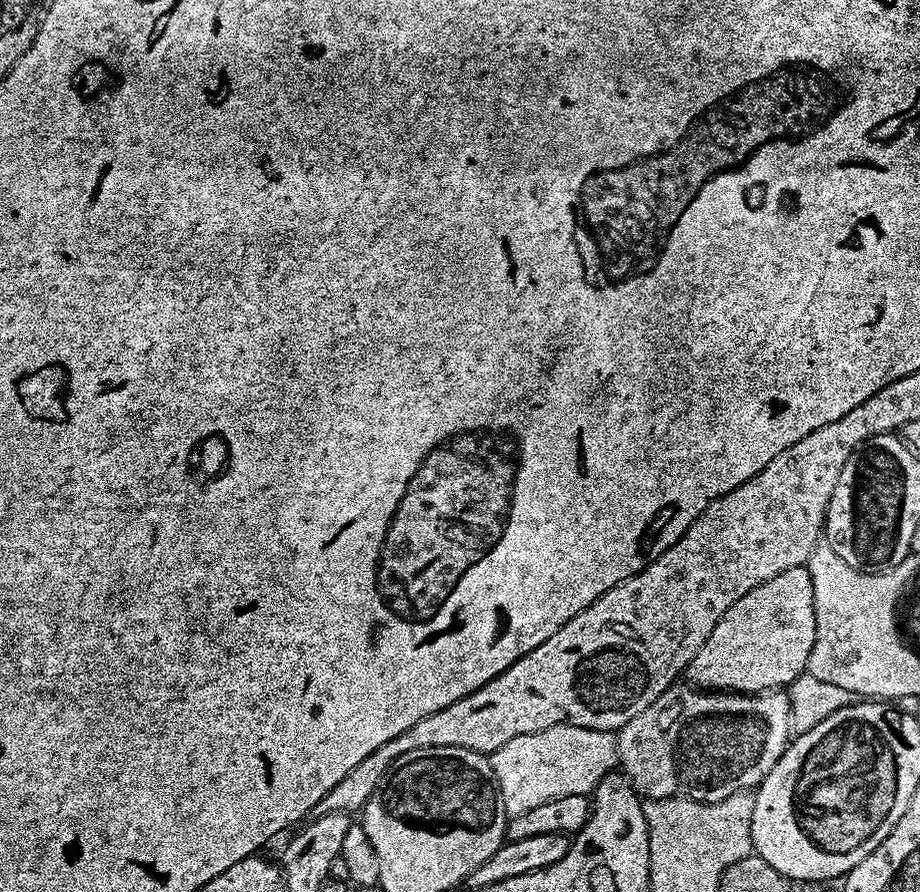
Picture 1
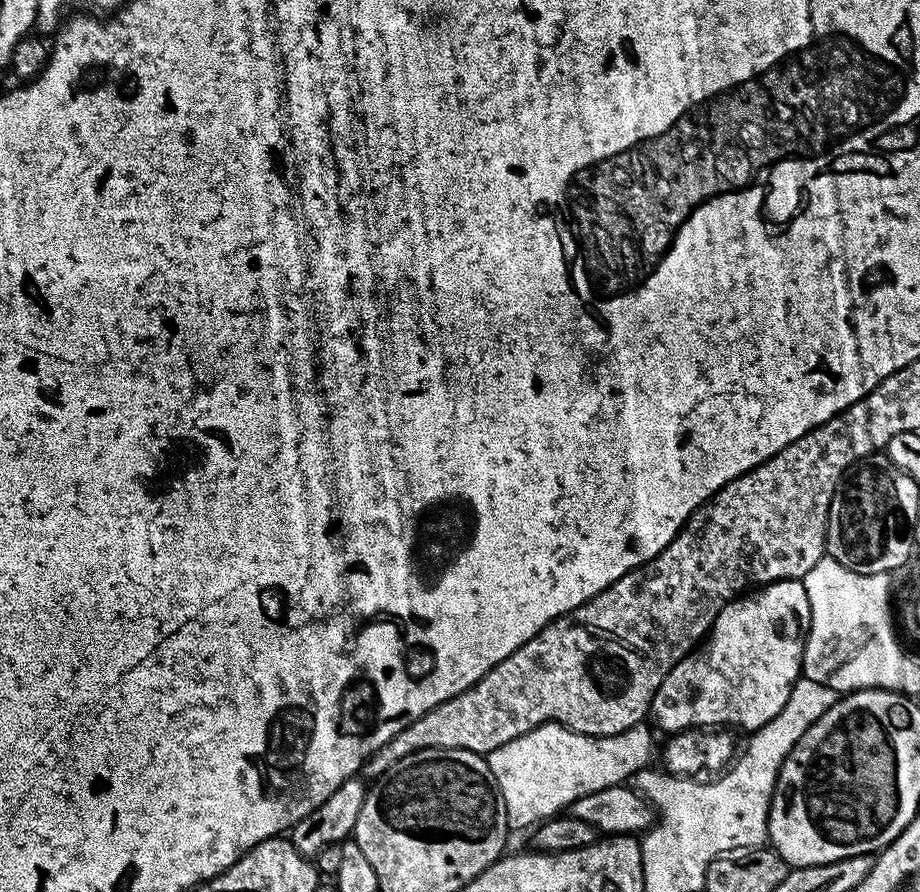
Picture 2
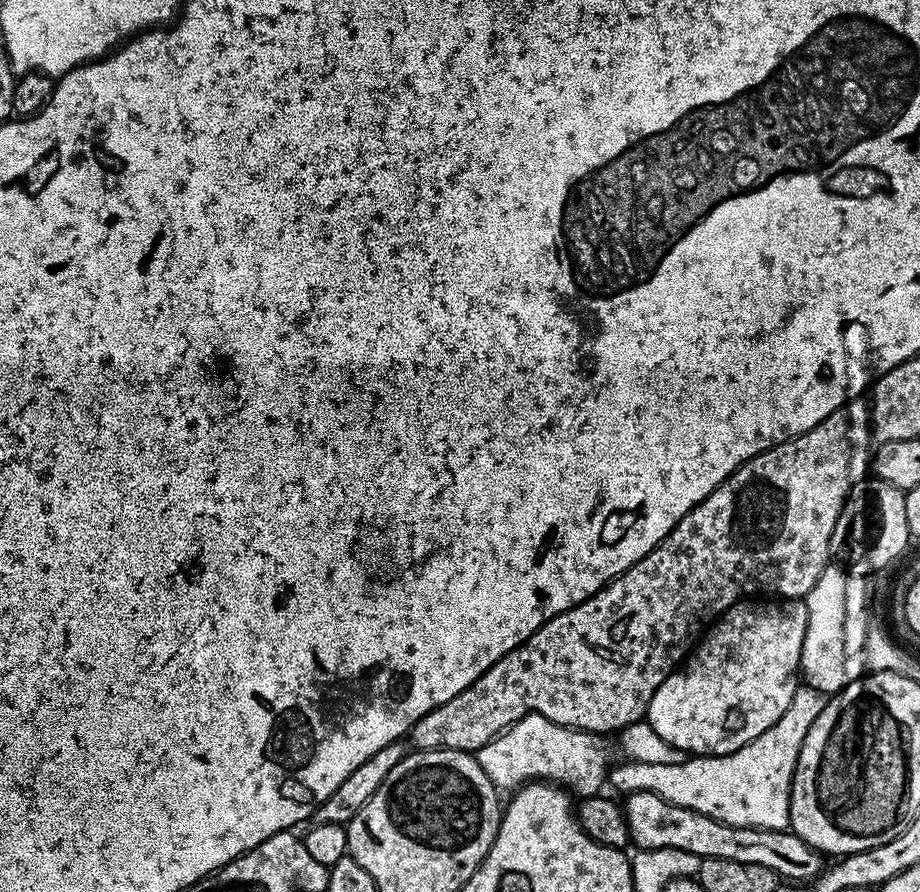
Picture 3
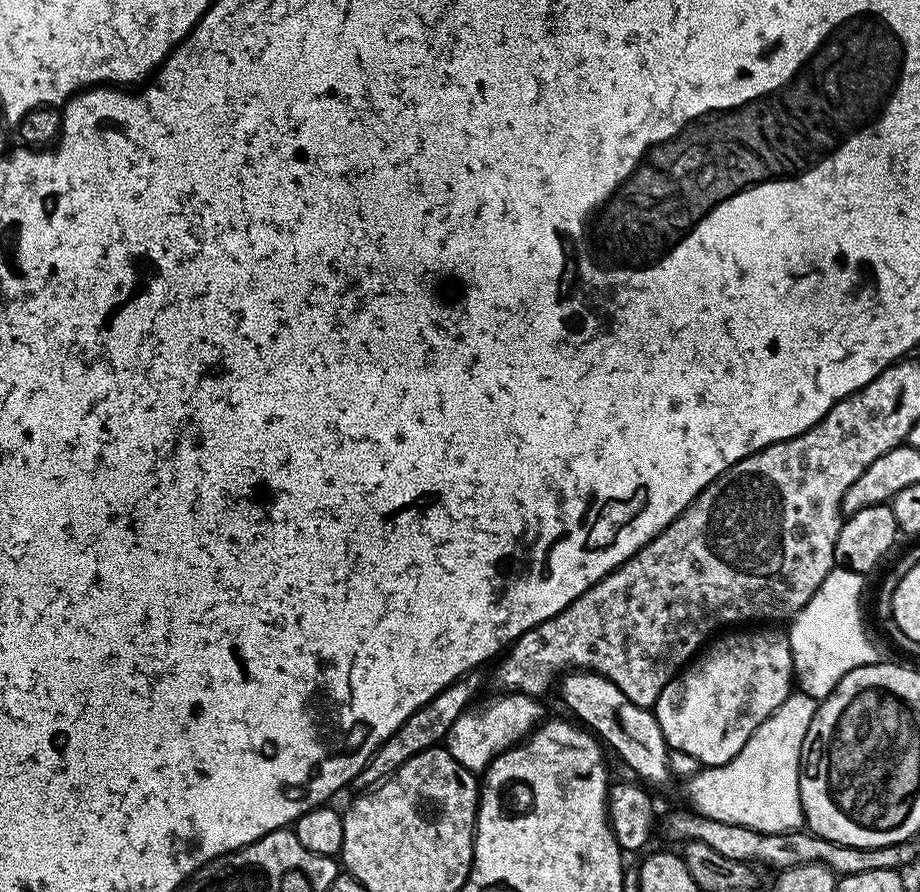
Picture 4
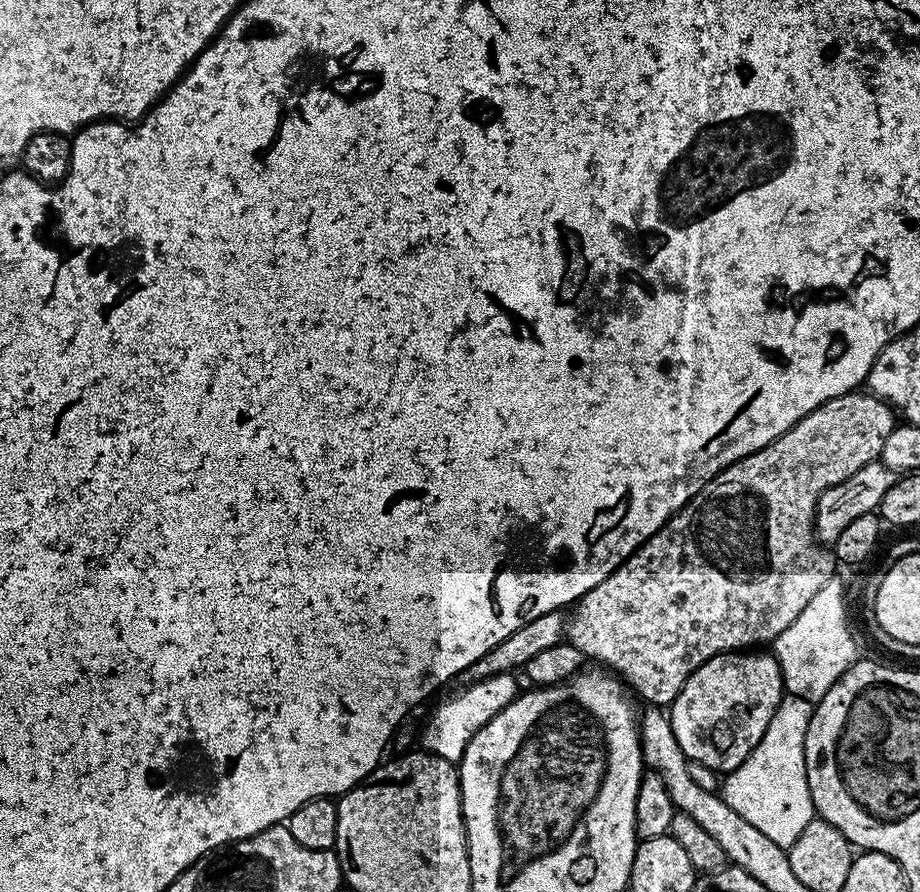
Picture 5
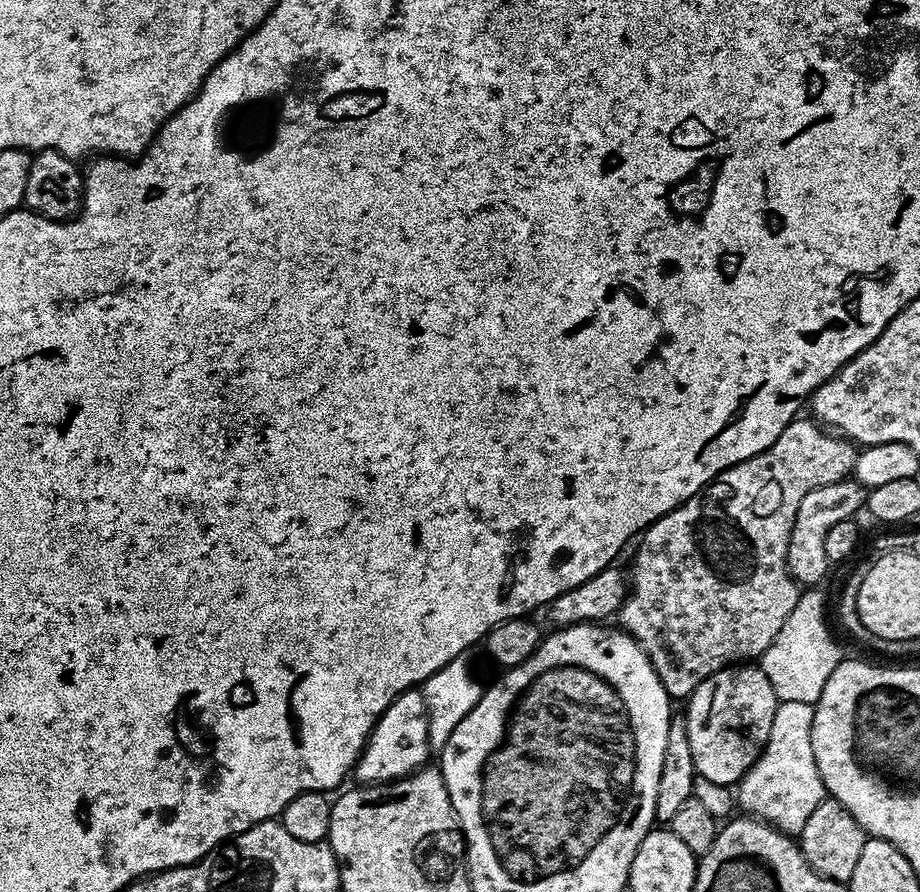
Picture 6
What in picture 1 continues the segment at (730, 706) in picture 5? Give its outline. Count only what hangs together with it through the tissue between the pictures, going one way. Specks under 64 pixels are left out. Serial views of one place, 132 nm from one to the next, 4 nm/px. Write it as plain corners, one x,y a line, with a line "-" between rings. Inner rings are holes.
807,567
786,570
738,598
718,618
718,626
688,663
687,683
701,690
745,694
783,689
807,669
815,637
814,590

